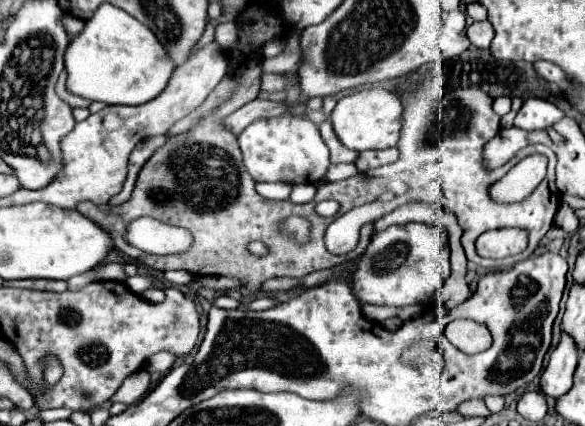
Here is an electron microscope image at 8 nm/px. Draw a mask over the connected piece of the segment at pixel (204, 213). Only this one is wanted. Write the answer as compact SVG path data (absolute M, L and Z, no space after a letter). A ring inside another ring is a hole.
M247 61L243 63L235 75L235 89L231 91L231 97L221 103L211 115L203 117L193 125L187 133L169 137L163 147L159 147L153 157L147 161L147 165L141 169L135 191L131 195L131 201L119 207L109 207L109 205L93 205L93 203L81 203L77 207L79 213L83 213L87 219L97 223L101 229L109 233L113 239L113 247L123 251L135 261L141 261L143 265L157 269L157 271L169 271L169 269L185 269L191 271L193 275L231 275L247 281L247 289L251 293L259 291L261 283L271 279L271 277L305 277L313 271L321 269L331 269L341 265L341 259L337 255L331 255L323 243L325 229L329 227L329 219L321 219L315 213L315 205L323 199L335 199L341 205L341 213L347 213L349 209L357 205L377 201L379 195L383 193L383 181L375 177L367 177L363 173L335 181L335 183L323 183L317 189L317 195L313 201L295 205L291 201L267 201L255 191L255 181L247 173L243 161L241 161L241 151L237 145L237 137L233 131L223 123L225 117L235 113L239 107L245 103L253 101L259 93L261 85L261 67L257 61ZM149 215L153 219L173 223L177 227L185 227L193 235L193 245L175 255L149 255L143 253L131 245L125 243L125 227L129 221ZM289 215L301 215L313 225L313 243L307 243L305 247L293 245L293 241L283 239L279 233L279 223L281 219ZM251 241L261 241L269 253L263 257L257 257L249 253L247 243Z

